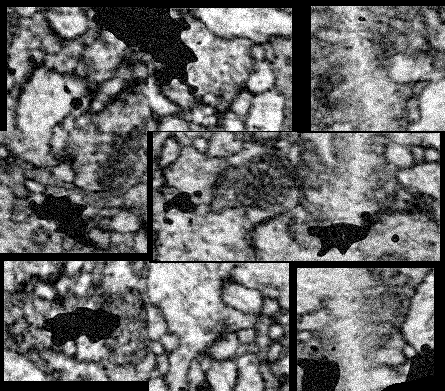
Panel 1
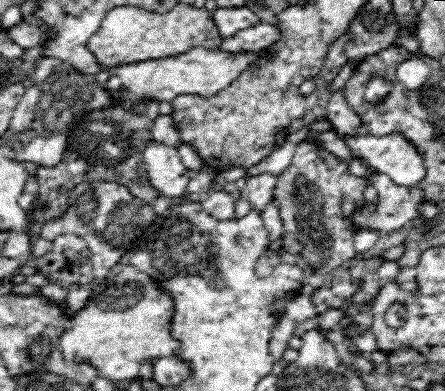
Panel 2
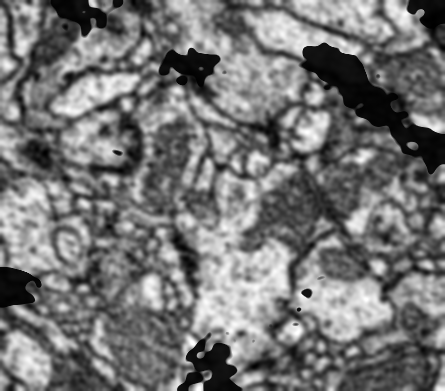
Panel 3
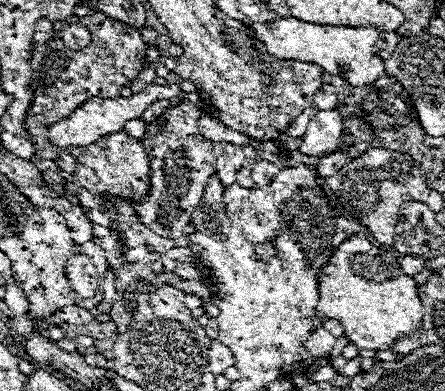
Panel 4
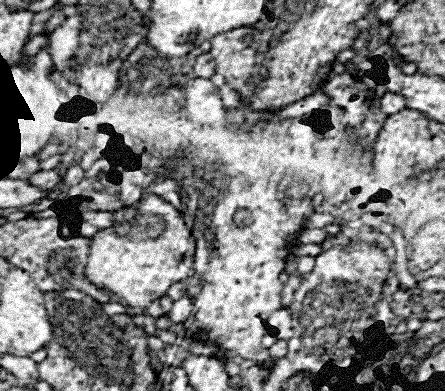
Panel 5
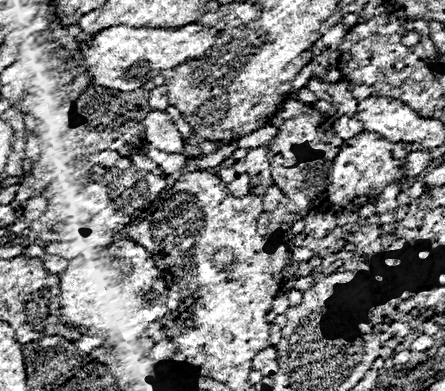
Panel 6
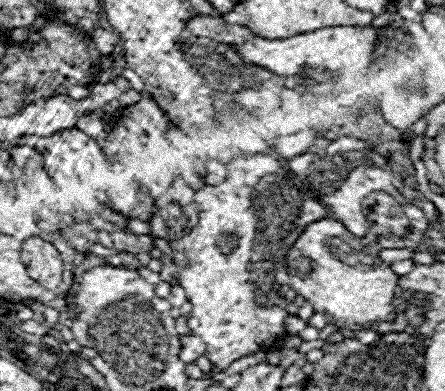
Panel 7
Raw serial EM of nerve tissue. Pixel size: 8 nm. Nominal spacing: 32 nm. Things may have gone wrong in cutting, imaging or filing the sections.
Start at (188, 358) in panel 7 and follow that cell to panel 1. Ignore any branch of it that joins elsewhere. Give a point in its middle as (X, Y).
(156, 327)

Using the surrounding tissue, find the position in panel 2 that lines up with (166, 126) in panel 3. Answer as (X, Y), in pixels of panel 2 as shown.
(314, 185)

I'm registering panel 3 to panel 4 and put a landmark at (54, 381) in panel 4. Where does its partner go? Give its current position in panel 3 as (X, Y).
(28, 341)

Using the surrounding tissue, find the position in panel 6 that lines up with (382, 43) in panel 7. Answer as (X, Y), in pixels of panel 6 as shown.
(66, 51)

